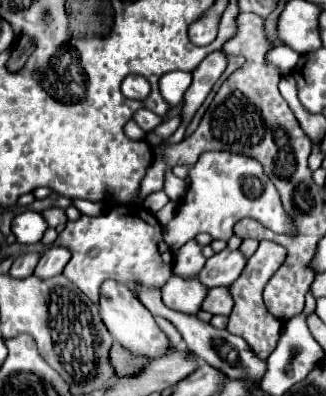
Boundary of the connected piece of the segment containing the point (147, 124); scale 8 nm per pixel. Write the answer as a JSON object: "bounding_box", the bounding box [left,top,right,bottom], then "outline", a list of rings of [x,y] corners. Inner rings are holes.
{"bounding_box":[133,109,163,131],"outline":[[[139,109],[135,115],[133,115],[133,119],[135,119],[135,123],[143,129],[143,131],[153,131],[163,119],[157,115],[157,113],[153,113],[153,111],[149,111],[149,109]]]}

